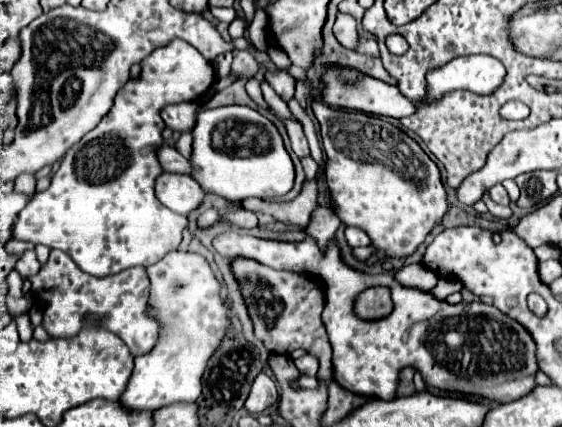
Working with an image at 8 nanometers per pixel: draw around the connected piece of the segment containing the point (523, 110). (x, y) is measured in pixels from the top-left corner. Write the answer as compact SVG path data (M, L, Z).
M508 101L500 109L500 115L507 120L520 120L528 117L530 109L524 103Z

